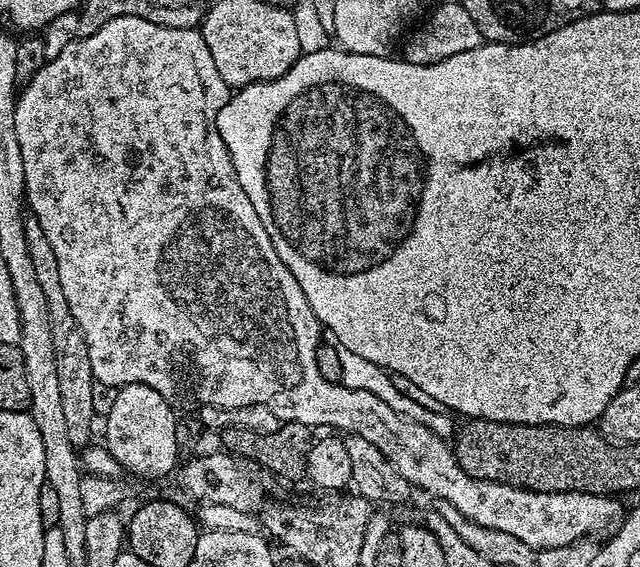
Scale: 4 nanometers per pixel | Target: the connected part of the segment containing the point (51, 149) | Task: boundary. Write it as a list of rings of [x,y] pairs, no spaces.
[[[139,16],[112,18],[112,22],[100,26],[96,34],[78,36],[76,40],[68,42],[56,58],[47,60],[46,65],[36,70],[31,80],[25,81],[18,93],[16,138],[20,141],[20,155],[24,158],[24,200],[29,211],[40,222],[40,230],[44,230],[56,254],[65,298],[76,322],[80,322],[84,342],[88,342],[88,358],[92,358],[95,381],[109,390],[123,388],[126,384],[152,386],[156,394],[175,406],[207,404],[217,408],[235,408],[259,404],[268,406],[268,410],[272,410],[272,414],[276,414],[282,422],[291,420],[308,424],[314,430],[337,430],[342,434],[360,436],[372,442],[372,446],[376,446],[376,450],[380,450],[380,454],[392,462],[394,469],[410,483],[411,489],[418,491],[419,488],[435,496],[435,501],[450,503],[464,518],[470,519],[477,526],[512,534],[535,550],[568,546],[577,540],[599,538],[602,535],[605,537],[617,530],[624,519],[624,507],[618,501],[621,499],[587,492],[533,492],[500,482],[472,478],[472,474],[464,474],[460,462],[456,462],[453,447],[447,441],[445,444],[439,433],[428,430],[428,426],[420,426],[420,422],[412,422],[412,418],[396,414],[396,410],[392,410],[388,402],[380,402],[376,394],[333,384],[320,375],[320,370],[316,370],[316,350],[320,343],[320,325],[316,314],[312,314],[312,306],[308,306],[308,298],[304,298],[300,282],[292,278],[292,270],[280,262],[280,254],[276,254],[276,246],[272,246],[272,238],[268,238],[268,230],[264,230],[264,222],[260,222],[252,202],[248,202],[248,194],[244,194],[244,186],[240,186],[240,178],[232,166],[224,138],[220,138],[218,133],[218,111],[230,101],[231,95],[232,89],[226,85],[224,78],[220,78],[220,70],[216,70],[216,62],[212,62],[208,42],[204,42],[198,28],[176,30],[148,22]]]

